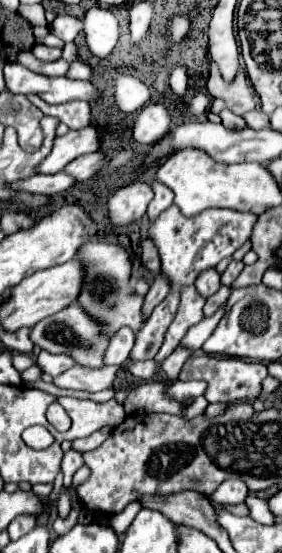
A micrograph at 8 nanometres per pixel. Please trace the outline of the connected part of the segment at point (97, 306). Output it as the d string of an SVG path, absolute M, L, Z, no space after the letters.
M85 242L79 250L77 250L77 258L83 264L83 284L81 284L81 294L77 304L81 304L81 308L85 312L89 312L89 316L95 316L97 320L101 320L101 324L107 326L107 336L113 338L117 334L119 328L129 326L133 332L137 332L145 318L143 318L143 296L135 294L135 290L131 288L129 280L131 280L131 256L123 246L117 244L107 244L107 242Z

